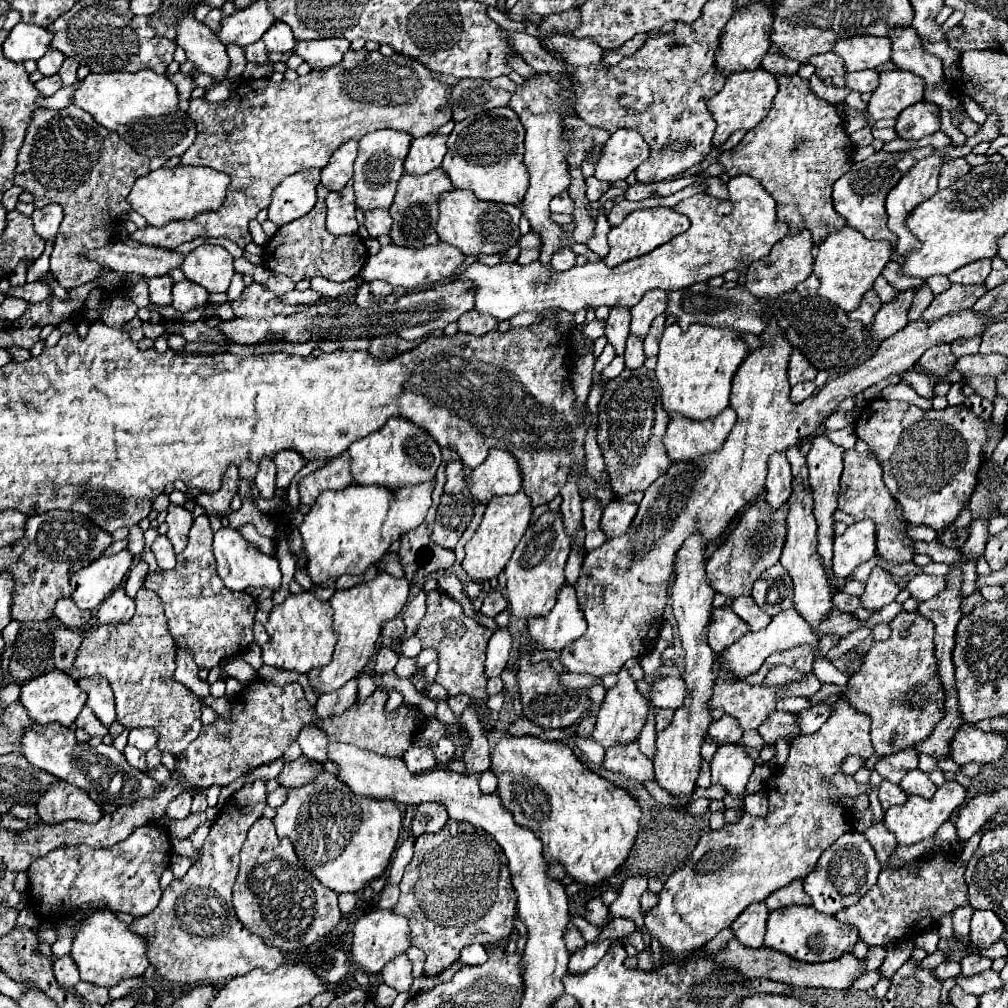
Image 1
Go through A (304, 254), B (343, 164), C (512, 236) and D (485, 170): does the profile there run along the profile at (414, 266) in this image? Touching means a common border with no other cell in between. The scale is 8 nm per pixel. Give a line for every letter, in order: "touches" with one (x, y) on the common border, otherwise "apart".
A: touches (364, 264)
B: apart
C: touches (453, 246)
D: apart

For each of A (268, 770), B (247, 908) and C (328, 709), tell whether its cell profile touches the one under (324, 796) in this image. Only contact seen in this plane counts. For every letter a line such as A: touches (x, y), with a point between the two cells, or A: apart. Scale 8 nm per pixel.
A: apart
B: touches (300, 860)
C: apart

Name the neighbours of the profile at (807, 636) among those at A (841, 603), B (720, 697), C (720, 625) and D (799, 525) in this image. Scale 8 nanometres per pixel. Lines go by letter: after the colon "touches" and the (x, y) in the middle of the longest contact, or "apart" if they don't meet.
A: apart
B: touches (725, 676)
C: touches (739, 639)
D: touches (804, 619)

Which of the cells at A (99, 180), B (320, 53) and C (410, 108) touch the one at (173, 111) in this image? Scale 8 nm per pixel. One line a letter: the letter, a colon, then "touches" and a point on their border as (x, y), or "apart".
A: touches (111, 130)
B: apart
C: touches (196, 131)

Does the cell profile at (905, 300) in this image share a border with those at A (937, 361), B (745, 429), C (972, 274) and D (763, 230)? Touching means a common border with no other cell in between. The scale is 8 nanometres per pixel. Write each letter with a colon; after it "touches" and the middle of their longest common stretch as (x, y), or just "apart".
A: apart
B: touches (895, 332)
C: apart
D: apart

